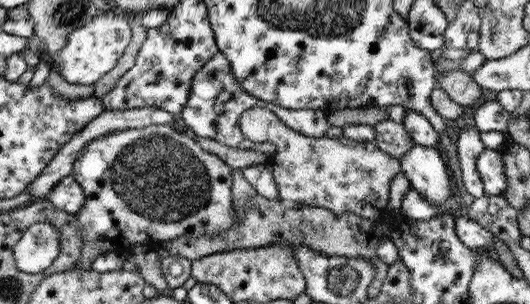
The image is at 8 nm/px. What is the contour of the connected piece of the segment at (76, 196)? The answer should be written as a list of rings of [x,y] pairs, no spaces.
[[[72,176],[63,178],[53,186],[51,192],[45,197],[55,208],[74,215],[79,213],[85,204],[86,195],[81,184]]]

